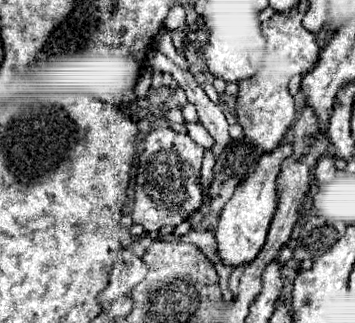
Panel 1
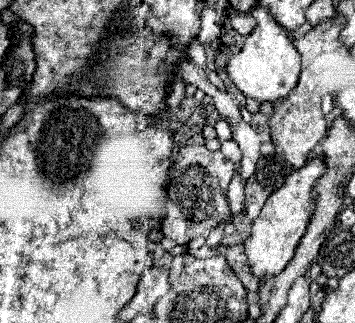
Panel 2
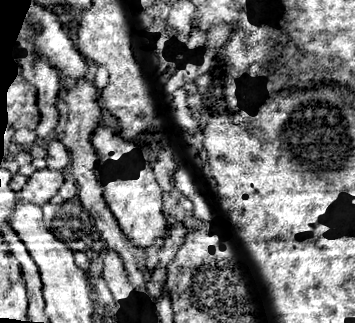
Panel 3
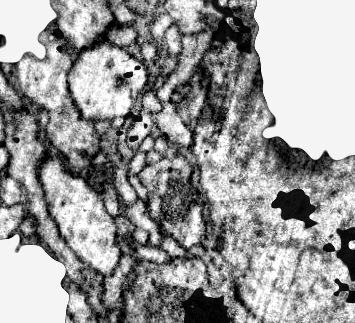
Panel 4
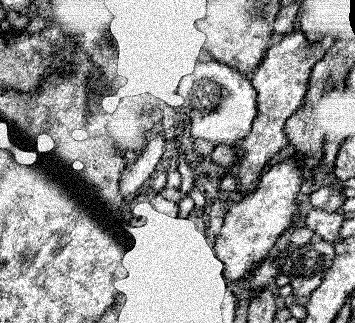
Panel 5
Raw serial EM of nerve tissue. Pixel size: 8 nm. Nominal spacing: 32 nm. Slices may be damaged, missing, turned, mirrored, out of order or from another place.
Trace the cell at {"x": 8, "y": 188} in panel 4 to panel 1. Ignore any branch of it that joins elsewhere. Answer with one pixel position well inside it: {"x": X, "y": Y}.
{"x": 325, "y": 173}

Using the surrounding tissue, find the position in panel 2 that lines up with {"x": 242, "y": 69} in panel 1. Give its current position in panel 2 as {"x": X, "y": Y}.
{"x": 274, "y": 85}

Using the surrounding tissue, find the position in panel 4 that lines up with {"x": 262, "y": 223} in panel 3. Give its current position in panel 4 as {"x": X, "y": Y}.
{"x": 256, "y": 229}

